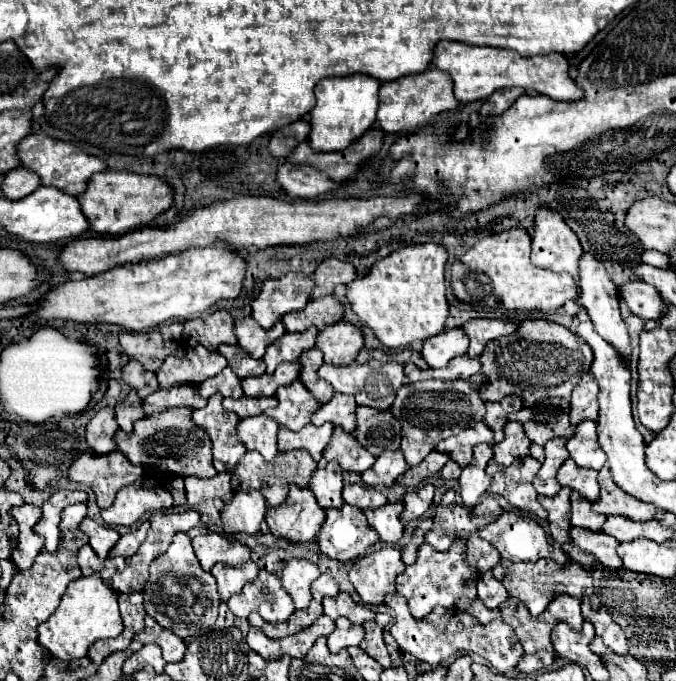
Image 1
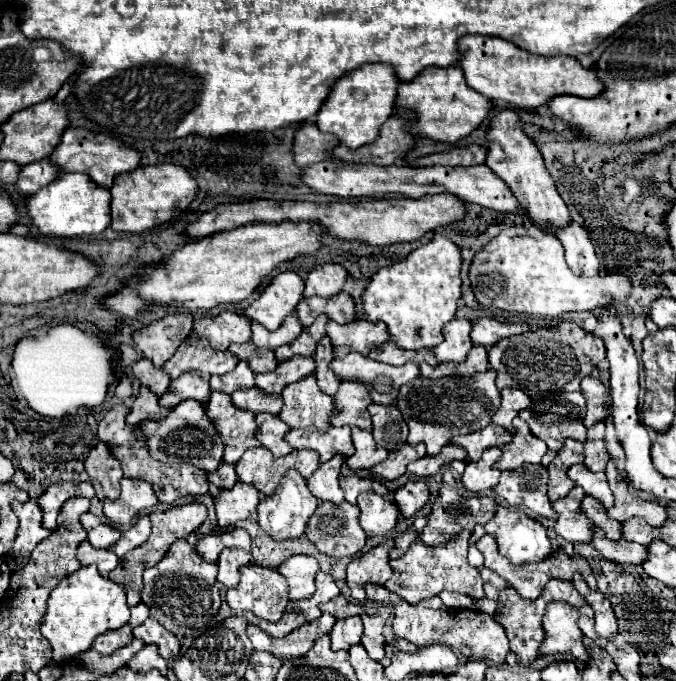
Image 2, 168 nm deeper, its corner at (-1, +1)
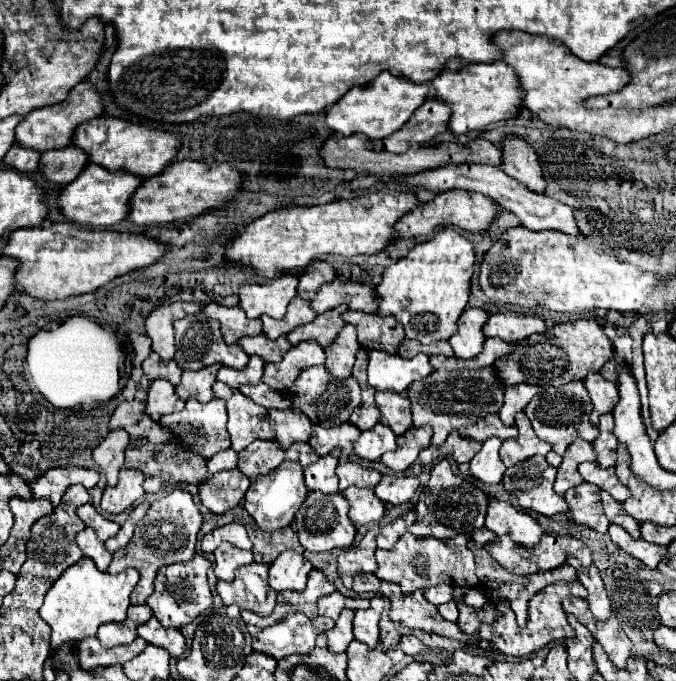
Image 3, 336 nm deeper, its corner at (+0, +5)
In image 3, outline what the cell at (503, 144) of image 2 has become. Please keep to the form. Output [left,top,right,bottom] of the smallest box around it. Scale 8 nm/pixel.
[499,134,547,194]

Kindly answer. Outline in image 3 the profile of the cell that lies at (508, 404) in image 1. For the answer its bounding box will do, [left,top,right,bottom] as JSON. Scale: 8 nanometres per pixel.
[499,384,537,426]

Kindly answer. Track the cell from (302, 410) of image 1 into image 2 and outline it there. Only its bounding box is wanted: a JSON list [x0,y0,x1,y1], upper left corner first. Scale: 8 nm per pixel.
[280,374,336,430]

